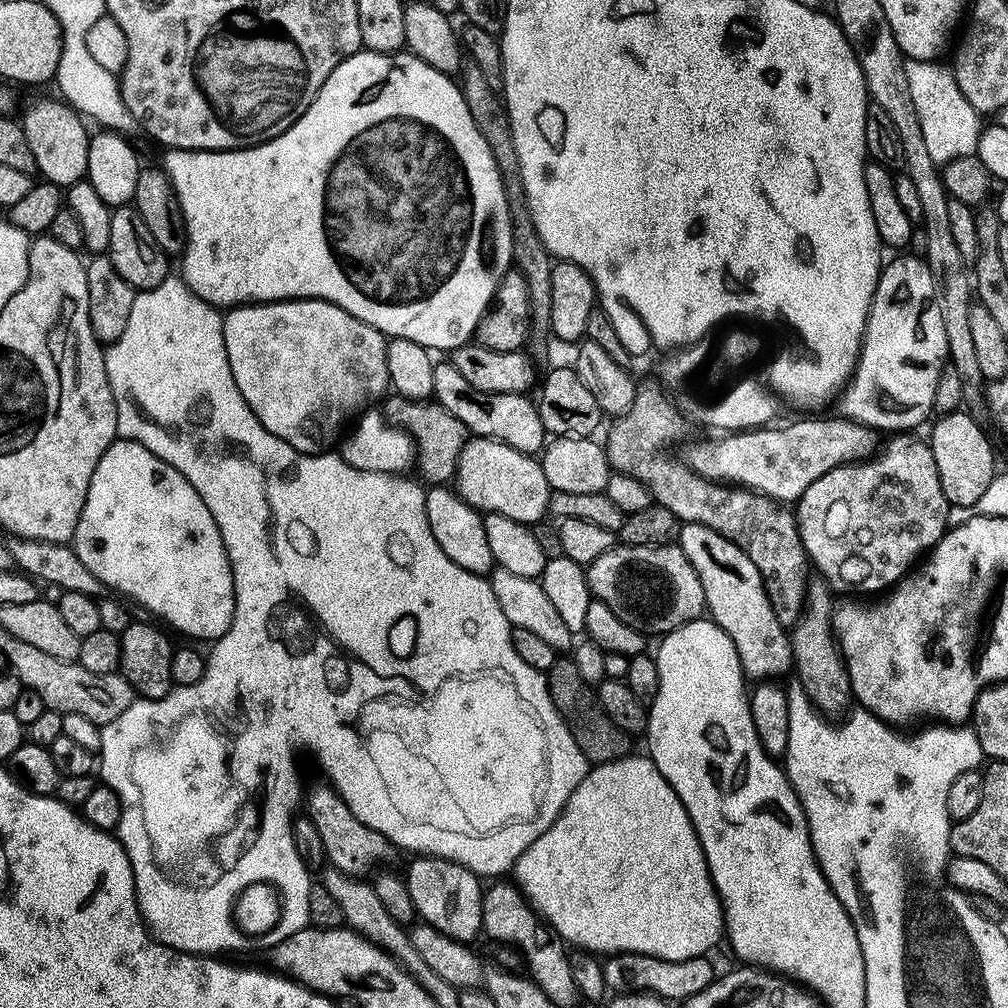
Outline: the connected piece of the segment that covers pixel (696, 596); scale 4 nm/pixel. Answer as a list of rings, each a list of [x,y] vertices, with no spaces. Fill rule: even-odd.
[[[620,544],[606,550],[606,554],[598,554],[598,558],[587,565],[586,571],[593,597],[610,606],[622,622],[645,634],[667,634],[681,624],[705,615],[702,582],[698,582],[694,566],[690,566],[679,546],[647,548]]]

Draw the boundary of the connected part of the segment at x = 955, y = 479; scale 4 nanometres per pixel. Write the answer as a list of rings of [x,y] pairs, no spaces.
[[[964,410],[941,415],[936,421],[931,434],[928,434],[928,441],[938,466],[943,493],[953,507],[975,507],[996,475],[992,446],[979,424]]]

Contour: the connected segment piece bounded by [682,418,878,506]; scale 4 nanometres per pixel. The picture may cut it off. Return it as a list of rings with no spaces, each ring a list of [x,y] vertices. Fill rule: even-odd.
[[[835,418],[836,420],[796,420],[793,424],[784,424],[781,428],[777,426],[761,426],[751,430],[736,430],[731,434],[724,434],[721,440],[700,440],[697,444],[692,444],[682,453],[683,459],[693,472],[697,472],[704,480],[714,480],[729,486],[739,486],[741,488],[749,488],[751,492],[757,492],[760,496],[769,496],[772,500],[779,500],[781,504],[788,506],[793,502],[800,500],[802,494],[806,494],[806,489],[813,482],[818,482],[818,478],[822,478],[822,474],[830,474],[830,470],[840,468],[844,464],[854,464],[862,460],[868,459],[878,448],[878,440],[876,444],[877,429],[867,428],[865,424],[859,424],[853,420],[845,420],[843,418]]]

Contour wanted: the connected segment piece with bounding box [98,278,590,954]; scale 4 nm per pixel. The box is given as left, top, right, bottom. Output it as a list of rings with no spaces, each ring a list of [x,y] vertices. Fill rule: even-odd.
[[[169,278],[162,281],[158,286],[153,288],[145,288],[137,291],[134,298],[134,306],[130,310],[130,322],[126,322],[126,330],[122,330],[122,338],[118,338],[113,344],[107,345],[104,353],[104,361],[106,362],[106,378],[110,382],[110,386],[114,390],[114,402],[118,410],[118,426],[116,427],[116,435],[121,440],[133,440],[142,446],[146,446],[146,450],[150,450],[150,454],[154,454],[158,458],[162,458],[162,462],[166,462],[170,466],[174,466],[174,470],[178,470],[178,474],[182,474],[182,478],[186,478],[186,482],[190,482],[190,486],[194,486],[194,490],[198,490],[198,494],[202,494],[202,502],[206,502],[206,506],[210,506],[210,514],[214,514],[214,522],[218,522],[218,530],[222,534],[222,542],[226,546],[226,554],[228,561],[232,567],[234,574],[234,586],[236,587],[236,605],[234,606],[234,614],[230,626],[226,630],[226,634],[220,637],[211,645],[212,653],[209,651],[206,656],[206,667],[204,669],[204,677],[200,679],[200,688],[208,688],[208,708],[228,708],[228,729],[236,728],[236,732],[224,732],[224,740],[220,740],[220,736],[216,736],[216,732],[212,732],[212,736],[208,736],[208,756],[212,756],[212,760],[208,760],[208,772],[196,772],[196,776],[192,776],[192,780],[184,780],[184,792],[188,792],[188,788],[192,788],[192,784],[196,784],[196,792],[188,792],[188,796],[184,796],[184,804],[180,804],[180,812],[200,812],[200,787],[204,788],[228,788],[228,782],[235,787],[244,789],[259,789],[259,784],[265,780],[266,783],[272,787],[272,792],[263,794],[262,796],[262,815],[261,833],[258,840],[252,846],[251,855],[244,857],[239,868],[232,876],[224,876],[224,880],[220,880],[220,884],[216,884],[216,888],[212,888],[212,892],[184,892],[184,888],[180,885],[179,879],[172,880],[167,871],[161,868],[158,859],[157,849],[154,847],[154,840],[148,837],[148,787],[154,782],[163,782],[164,780],[172,780],[172,776],[168,776],[168,772],[160,772],[160,764],[156,764],[156,768],[152,768],[152,764],[148,764],[148,768],[144,768],[144,764],[140,764],[140,768],[120,768],[120,728],[116,728],[116,732],[112,732],[112,727],[107,724],[101,727],[102,746],[98,753],[98,776],[100,776],[105,785],[118,794],[120,805],[122,806],[122,818],[120,819],[120,826],[118,829],[118,839],[120,845],[128,851],[128,857],[132,863],[134,870],[134,886],[136,887],[136,901],[140,907],[140,914],[144,918],[144,923],[148,925],[148,931],[153,940],[164,944],[167,948],[173,948],[175,952],[191,952],[193,954],[224,954],[227,948],[264,948],[270,950],[278,942],[282,942],[286,938],[290,938],[292,934],[292,860],[296,860],[296,856],[292,856],[292,846],[295,844],[294,840],[290,838],[290,816],[286,813],[280,812],[284,808],[284,803],[292,796],[292,787],[296,784],[296,776],[290,769],[284,768],[288,764],[288,752],[284,747],[287,746],[288,740],[296,739],[298,743],[304,748],[309,748],[310,751],[316,755],[318,763],[324,767],[326,775],[332,779],[335,795],[343,800],[346,806],[350,806],[350,810],[363,822],[366,826],[370,826],[370,830],[378,830],[378,834],[382,834],[386,839],[393,844],[397,849],[405,848],[411,854],[423,854],[426,856],[440,856],[443,860],[452,860],[455,864],[466,866],[475,876],[487,878],[487,876],[496,876],[492,878],[500,878],[503,872],[508,873],[515,867],[516,860],[523,852],[532,845],[534,837],[540,836],[546,829],[552,825],[563,812],[564,807],[568,804],[568,799],[574,790],[582,782],[582,778],[589,770],[590,762],[582,754],[582,750],[576,745],[576,736],[571,728],[564,722],[564,717],[556,710],[556,703],[552,700],[552,695],[548,689],[547,675],[538,670],[534,670],[534,666],[526,666],[526,662],[522,662],[522,658],[518,658],[518,650],[514,650],[514,642],[512,641],[512,633],[514,631],[511,624],[508,623],[506,614],[502,614],[502,606],[498,606],[498,598],[494,598],[494,590],[492,589],[492,581],[487,575],[480,575],[478,573],[471,573],[464,570],[457,563],[452,562],[446,556],[442,547],[438,546],[437,539],[434,538],[434,533],[430,530],[430,523],[426,512],[426,502],[424,501],[425,489],[421,487],[415,479],[407,480],[409,477],[404,474],[393,474],[391,472],[375,472],[374,470],[358,470],[354,466],[350,466],[340,457],[335,451],[325,450],[318,453],[299,452],[294,450],[294,446],[290,446],[286,442],[282,442],[282,438],[278,438],[274,434],[270,434],[262,426],[262,422],[258,422],[258,418],[254,414],[254,410],[250,410],[250,406],[246,406],[246,398],[242,398],[242,394],[238,390],[238,386],[234,382],[234,374],[230,374],[230,362],[226,358],[226,342],[224,341],[224,322],[221,313],[217,311],[213,305],[208,304],[202,298],[198,298],[180,278]],[[255,884],[264,884],[264,913],[260,916],[260,924],[248,924],[243,928],[238,921],[232,917],[232,911],[236,908],[236,899],[243,894],[247,888],[252,888]]]

